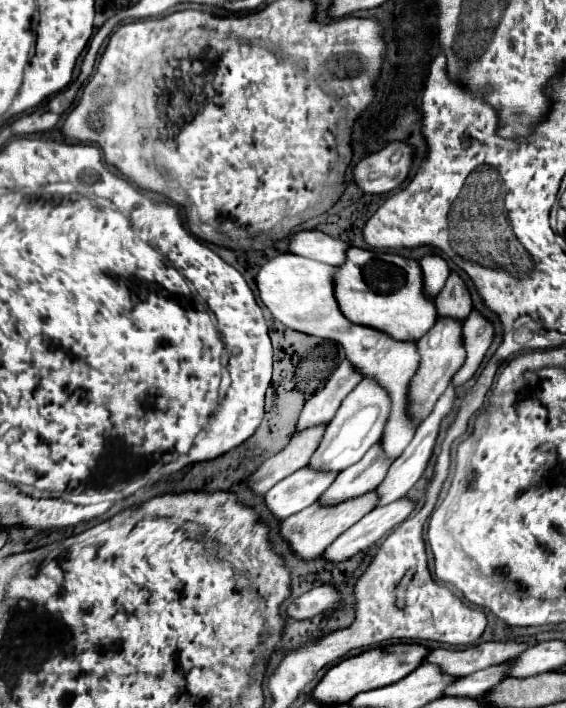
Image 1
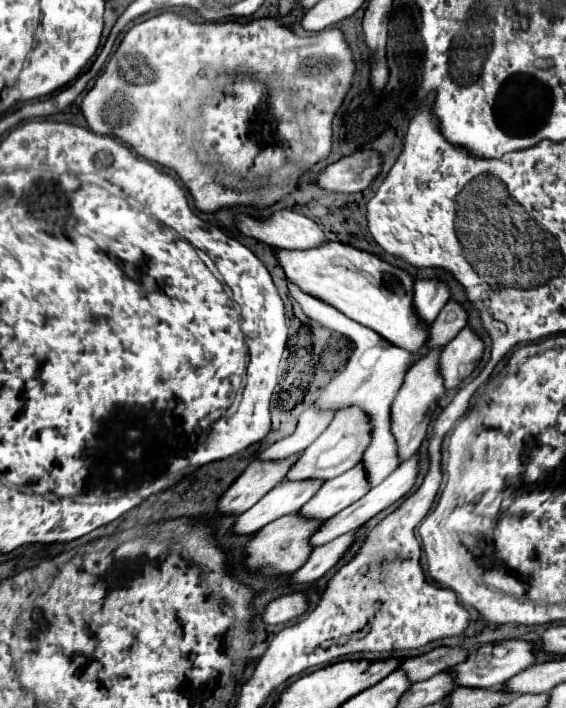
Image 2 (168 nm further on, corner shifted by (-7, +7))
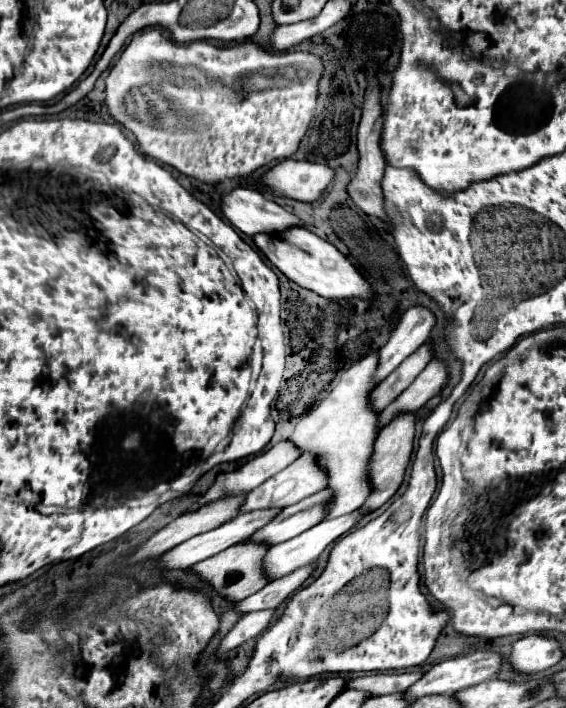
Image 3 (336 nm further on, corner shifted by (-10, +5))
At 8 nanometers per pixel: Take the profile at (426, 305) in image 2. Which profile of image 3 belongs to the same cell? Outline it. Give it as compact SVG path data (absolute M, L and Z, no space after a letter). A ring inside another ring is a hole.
M411 307L393 329L389 341L379 349L379 363L375 383L381 383L395 367L401 365L413 351L417 351L429 337L435 325L435 315L423 307Z

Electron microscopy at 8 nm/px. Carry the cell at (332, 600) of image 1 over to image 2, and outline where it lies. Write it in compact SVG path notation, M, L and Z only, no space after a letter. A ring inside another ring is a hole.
M302 591L290 593L290 595L282 595L278 599L274 599L266 611L264 611L264 621L266 623L290 623L294 619L298 619L300 615L304 615L308 611L308 595Z

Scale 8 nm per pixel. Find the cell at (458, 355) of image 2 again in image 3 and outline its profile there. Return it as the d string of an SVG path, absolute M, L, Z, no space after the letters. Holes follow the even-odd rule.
M431 361L419 377L387 407L381 411L379 429L385 427L385 423L391 423L401 413L415 413L419 407L423 407L433 395L441 391L441 387L447 383L447 369L439 361Z

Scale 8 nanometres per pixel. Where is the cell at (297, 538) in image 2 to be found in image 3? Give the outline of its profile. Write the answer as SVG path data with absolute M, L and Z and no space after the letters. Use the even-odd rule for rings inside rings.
M239 543L239 545L225 549L223 553L215 555L215 557L209 557L207 561L193 565L191 571L195 575L199 575L205 583L209 583L223 599L241 601L267 585L267 579L263 579L265 575L263 575L263 567L261 567L261 557L265 555L265 549L267 547L259 547L257 543Z

